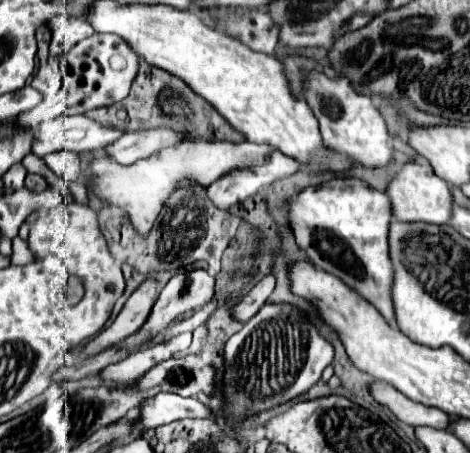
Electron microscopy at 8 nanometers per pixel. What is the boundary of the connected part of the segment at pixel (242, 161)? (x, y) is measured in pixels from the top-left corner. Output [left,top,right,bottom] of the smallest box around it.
[90,140,272,234]

